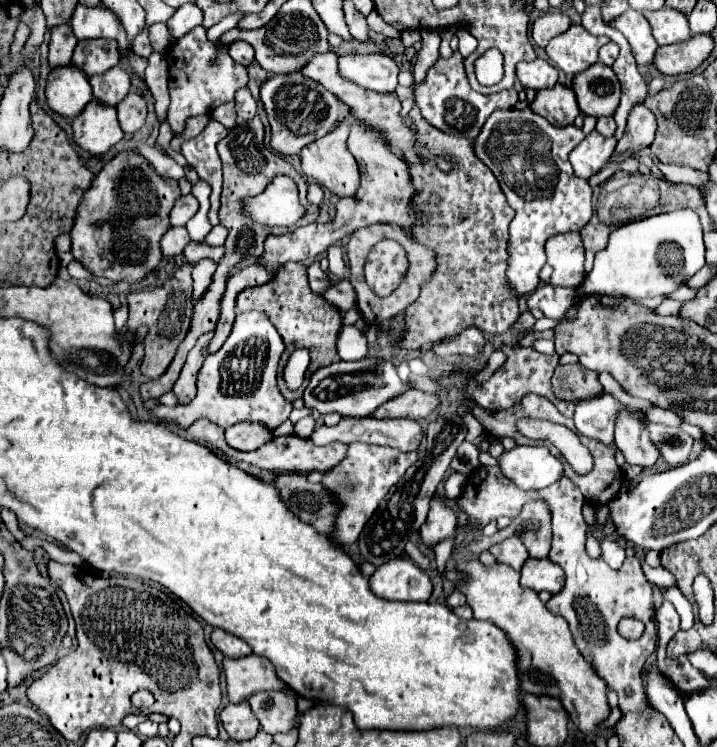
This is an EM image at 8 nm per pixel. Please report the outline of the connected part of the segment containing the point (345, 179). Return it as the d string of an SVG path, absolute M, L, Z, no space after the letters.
M340 124L338 128L334 128L330 134L318 138L316 142L308 144L306 148L302 148L300 152L300 166L302 166L302 174L306 174L308 178L316 180L318 184L322 184L324 188L328 188L332 194L336 196L352 196L358 190L360 184L360 170L358 164L354 160L354 156L348 152L346 148L346 140L348 140L348 124Z

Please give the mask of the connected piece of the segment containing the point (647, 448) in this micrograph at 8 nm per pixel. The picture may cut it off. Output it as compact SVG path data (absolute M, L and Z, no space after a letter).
M620 410L616 416L616 446L632 466L652 468L660 458L658 448L650 440L650 432L640 412Z

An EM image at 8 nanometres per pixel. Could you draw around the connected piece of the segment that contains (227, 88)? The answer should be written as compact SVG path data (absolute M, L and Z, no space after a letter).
M202 26L194 28L166 52L168 68L170 68L170 108L168 108L168 122L172 132L184 130L184 120L194 114L210 114L224 102L234 98L234 92L248 82L248 72L244 66L234 64L228 56L226 48L216 58L216 42L206 40L206 30Z

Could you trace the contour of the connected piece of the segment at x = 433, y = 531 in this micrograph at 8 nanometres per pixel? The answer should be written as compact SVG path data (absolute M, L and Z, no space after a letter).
M434 498L430 502L428 520L420 528L420 536L422 536L422 544L428 550L434 550L434 546L438 546L440 542L454 538L456 536L456 514L454 514L454 510L450 506L446 506L446 502Z

